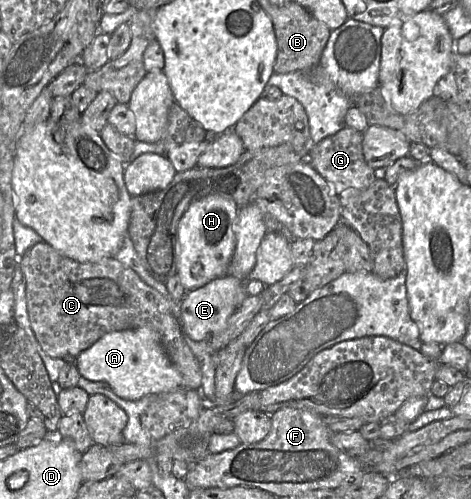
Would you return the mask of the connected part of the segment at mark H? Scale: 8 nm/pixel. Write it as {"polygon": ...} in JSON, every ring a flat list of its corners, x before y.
{"polygon":[[209,195,191,203,181,217,177,230,177,274,186,292,201,288,228,274,228,266,236,249,233,226,238,210,239,207,233,200]]}

